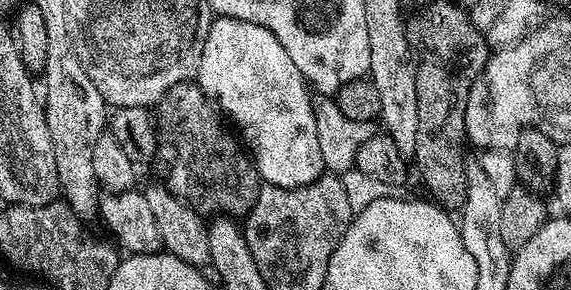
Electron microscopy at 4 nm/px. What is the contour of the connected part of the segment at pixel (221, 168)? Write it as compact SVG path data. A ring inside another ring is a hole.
M196 83L174 87L156 106L155 120L159 130L155 161L161 164L165 188L205 215L241 219L250 213L263 184L257 166Z

